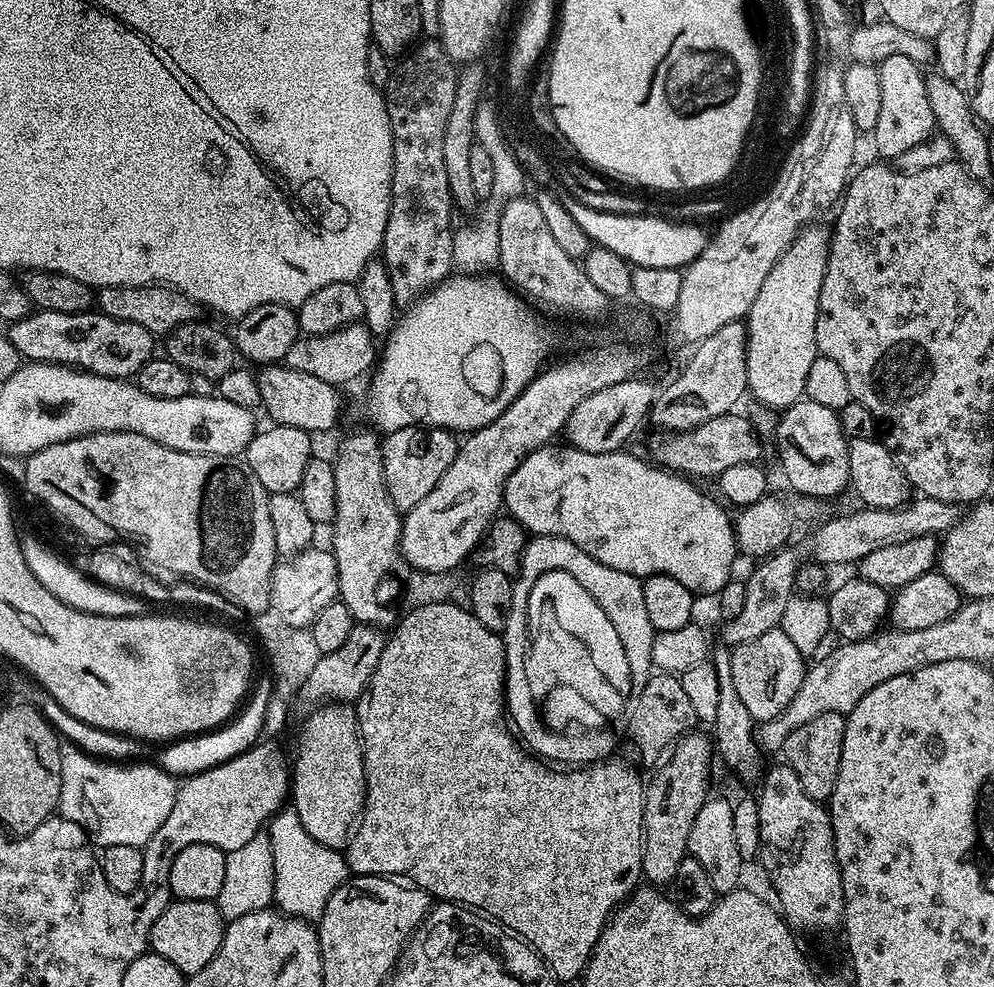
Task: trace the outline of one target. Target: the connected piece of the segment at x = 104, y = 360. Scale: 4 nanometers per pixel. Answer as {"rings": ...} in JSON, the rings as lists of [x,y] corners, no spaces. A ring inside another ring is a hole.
{"rings":[[[33,310],[26,318],[15,321],[7,329],[8,341],[25,361],[44,360],[47,364],[66,364],[96,376],[132,378],[154,355],[152,333],[134,322],[103,316],[98,310],[78,314],[58,314]]]}

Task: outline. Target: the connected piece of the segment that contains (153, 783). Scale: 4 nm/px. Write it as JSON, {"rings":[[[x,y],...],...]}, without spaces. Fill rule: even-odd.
{"rings":[[[64,742],[60,745],[62,754],[62,790],[60,791],[59,815],[74,822],[86,833],[87,839],[93,845],[100,844],[101,849],[110,846],[134,846],[135,848],[147,844],[148,840],[166,822],[166,814],[170,814],[170,806],[174,806],[177,777],[165,772],[155,763],[144,762],[109,762],[98,760],[80,751],[75,744]]]}

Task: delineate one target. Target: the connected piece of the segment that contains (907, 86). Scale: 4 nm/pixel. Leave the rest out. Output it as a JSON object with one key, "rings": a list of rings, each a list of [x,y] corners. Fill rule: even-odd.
{"rings":[[[890,54],[890,58],[878,65],[878,82],[882,86],[882,106],[878,113],[878,126],[874,133],[876,148],[884,158],[894,158],[910,146],[918,146],[934,135],[936,119],[930,110],[930,98],[926,98],[925,73],[917,61],[902,54]]]}

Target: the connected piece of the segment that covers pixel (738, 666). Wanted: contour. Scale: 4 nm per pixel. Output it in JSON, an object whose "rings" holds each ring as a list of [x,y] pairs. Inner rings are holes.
{"rings":[[[780,627],[766,630],[766,634],[754,638],[754,642],[737,644],[732,648],[730,674],[734,678],[734,687],[756,722],[778,718],[778,714],[794,702],[794,694],[798,694],[798,686],[802,686],[805,671],[806,657],[794,642],[790,642],[790,638],[786,638]]]}

